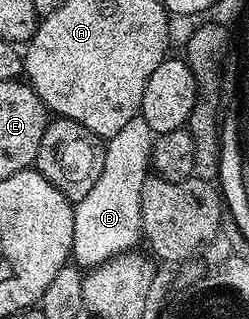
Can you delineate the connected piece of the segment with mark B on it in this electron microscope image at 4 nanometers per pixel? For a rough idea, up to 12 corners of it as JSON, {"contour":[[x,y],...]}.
{"contour":[[136,116],[105,142],[73,206],[72,257],[100,266],[141,242],[154,139]]}

